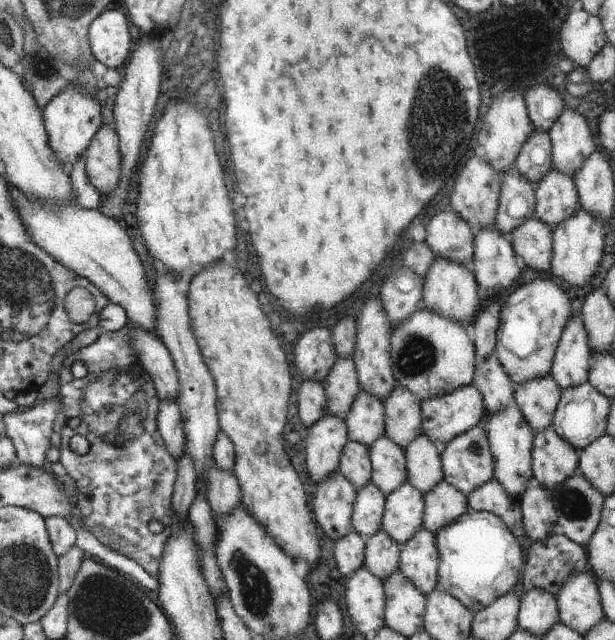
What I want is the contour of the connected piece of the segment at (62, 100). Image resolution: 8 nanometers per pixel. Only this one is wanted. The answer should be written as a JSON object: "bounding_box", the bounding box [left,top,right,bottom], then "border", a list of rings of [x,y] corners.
{"bounding_box":[43,84,101,175],"border":[[[75,84],[65,86],[43,109],[44,126],[48,135],[48,144],[56,155],[56,160],[70,175],[72,165],[83,156],[87,146],[101,127],[101,110],[97,98],[88,94]]]}

